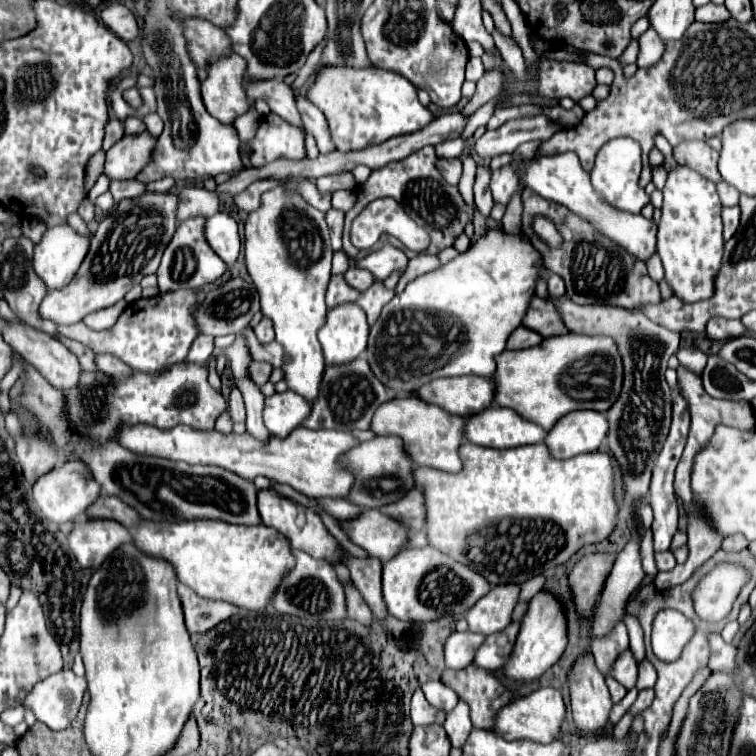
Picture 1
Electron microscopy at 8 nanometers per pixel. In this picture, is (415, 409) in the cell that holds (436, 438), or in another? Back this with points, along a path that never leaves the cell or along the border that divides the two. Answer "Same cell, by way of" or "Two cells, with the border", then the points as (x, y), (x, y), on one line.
Same cell, by way of (425, 423)

